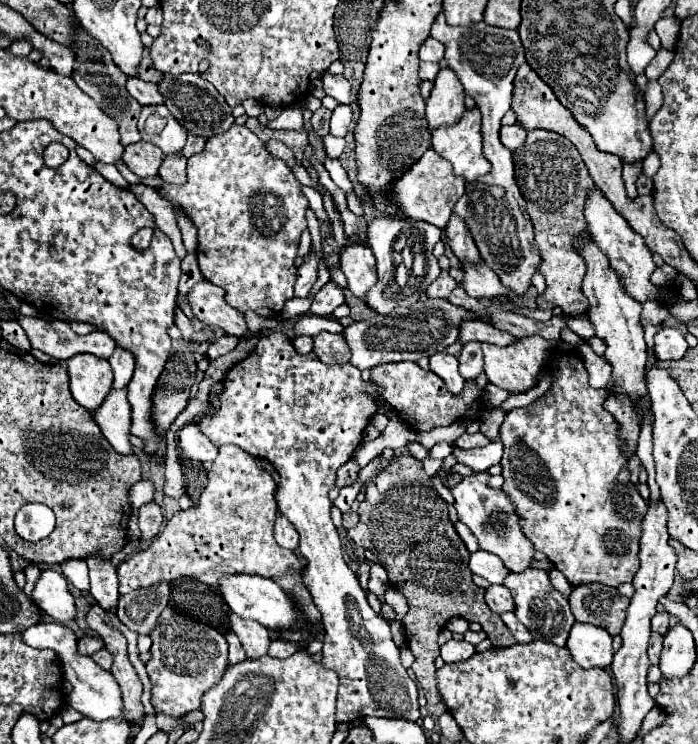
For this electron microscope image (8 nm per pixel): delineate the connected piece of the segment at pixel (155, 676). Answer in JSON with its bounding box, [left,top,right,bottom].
[145,606,229,716]

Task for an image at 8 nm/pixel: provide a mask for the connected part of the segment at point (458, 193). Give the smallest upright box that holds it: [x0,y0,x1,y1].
[393,148,465,228]

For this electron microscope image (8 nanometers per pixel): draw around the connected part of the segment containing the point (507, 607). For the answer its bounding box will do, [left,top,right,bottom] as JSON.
[485,584,515,614]

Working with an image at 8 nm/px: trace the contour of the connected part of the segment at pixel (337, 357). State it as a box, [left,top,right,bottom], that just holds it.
[313,332,351,364]

